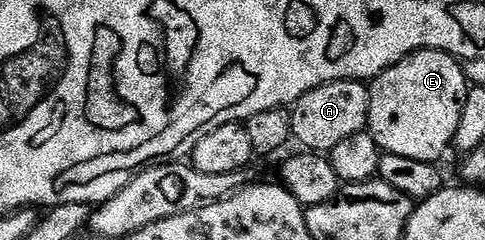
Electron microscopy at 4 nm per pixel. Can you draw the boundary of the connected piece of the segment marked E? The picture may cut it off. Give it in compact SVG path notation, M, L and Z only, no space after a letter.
M417 50L415 53L402 58L397 65L390 66L385 72L378 74L378 76L370 83L369 89L371 91L371 95L369 96L367 130L373 136L375 143L379 145L379 149L382 153L396 154L397 156L409 156L409 160L438 163L440 161L439 157L441 157L446 150L450 151L452 149L455 137L457 136L457 124L461 120L461 108L465 104L469 89L467 71L464 63L460 61L460 59L455 58L452 54L441 52L440 50Z

